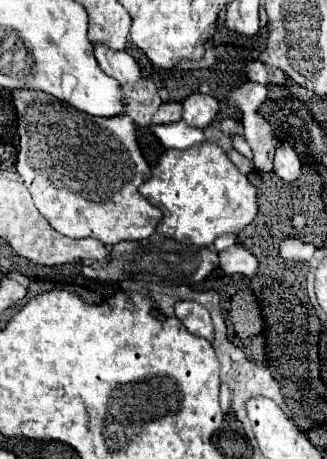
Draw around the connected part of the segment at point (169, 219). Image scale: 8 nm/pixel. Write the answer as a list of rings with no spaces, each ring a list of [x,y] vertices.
[[[200,143],[184,151],[166,149],[158,157],[152,177],[140,187],[140,195],[164,211],[158,233],[202,247],[212,245],[224,233],[240,233],[258,213],[256,187],[216,143]]]

